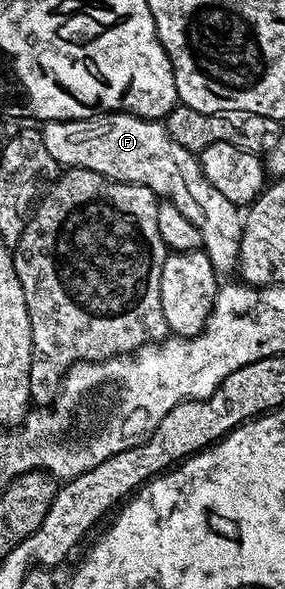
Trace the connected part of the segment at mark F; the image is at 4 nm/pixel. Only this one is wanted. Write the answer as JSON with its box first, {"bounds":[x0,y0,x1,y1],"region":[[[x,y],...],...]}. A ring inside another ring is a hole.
{"bounds":[39,112,244,278],"region":[[[101,112],[99,116],[82,118],[81,120],[45,120],[39,129],[46,150],[56,160],[57,165],[69,168],[85,168],[102,174],[107,180],[117,180],[127,184],[146,186],[158,198],[178,206],[194,226],[198,226],[200,247],[209,258],[216,274],[220,278],[228,276],[240,267],[240,247],[242,246],[242,230],[244,216],[241,205],[230,202],[219,190],[214,190],[210,182],[206,182],[206,174],[202,174],[197,153],[186,150],[186,146],[178,146],[174,138],[170,138],[167,127],[155,120],[144,120],[131,112]]]}

